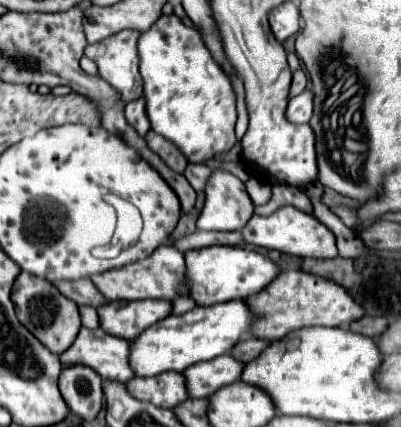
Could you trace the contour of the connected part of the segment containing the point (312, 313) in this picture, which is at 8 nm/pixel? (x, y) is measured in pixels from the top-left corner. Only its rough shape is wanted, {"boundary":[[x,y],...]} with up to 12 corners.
{"boundary":[[281,272],[245,300],[253,334],[349,326],[363,306],[333,280]]}

